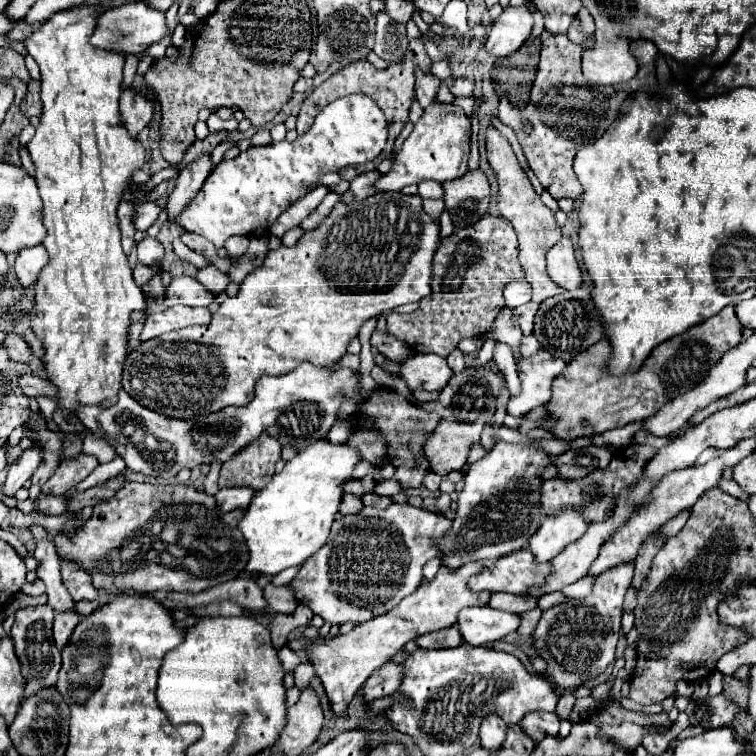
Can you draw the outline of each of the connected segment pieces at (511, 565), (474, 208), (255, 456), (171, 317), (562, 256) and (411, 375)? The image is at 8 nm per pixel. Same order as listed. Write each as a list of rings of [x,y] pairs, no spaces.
[[[516,550],[512,554],[500,556],[498,560],[484,564],[484,570],[470,578],[468,586],[472,590],[488,590],[488,592],[510,592],[522,594],[530,586],[544,584],[550,574],[550,564],[534,562],[530,550]]]
[[[468,170],[464,176],[444,182],[444,210],[452,212],[452,224],[466,228],[484,216],[490,202],[490,184],[482,170]]]
[[[268,434],[240,450],[234,458],[222,464],[218,488],[248,486],[254,490],[264,488],[274,476],[274,464],[280,458],[280,442]]]
[[[172,306],[172,308],[164,308],[164,310],[154,310],[148,314],[144,326],[142,326],[142,334],[140,340],[150,340],[156,338],[164,332],[172,332],[172,330],[180,330],[192,324],[208,324],[212,318],[208,308],[184,308],[184,306]]]
[[[560,238],[546,254],[546,272],[552,282],[564,290],[574,290],[582,284],[580,264],[574,256],[570,238]]]
[[[416,354],[400,366],[400,378],[410,390],[424,388],[426,392],[440,392],[452,378],[452,368],[438,354]]]

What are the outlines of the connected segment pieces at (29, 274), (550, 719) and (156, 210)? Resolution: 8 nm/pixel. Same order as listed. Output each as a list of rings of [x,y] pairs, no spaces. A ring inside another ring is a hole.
[[[42,244],[32,246],[32,248],[24,248],[18,252],[16,260],[14,260],[14,274],[18,278],[18,282],[26,288],[32,286],[38,278],[38,272],[48,264],[48,252]]]
[[[536,710],[532,714],[526,714],[520,720],[520,726],[522,726],[524,734],[528,734],[532,740],[540,742],[546,736],[556,736],[558,728],[560,728],[560,722],[558,722],[558,716],[554,712]]]
[[[156,202],[140,204],[136,208],[136,214],[132,216],[136,230],[148,230],[154,224],[154,220],[158,218],[158,214],[160,214],[160,206]]]

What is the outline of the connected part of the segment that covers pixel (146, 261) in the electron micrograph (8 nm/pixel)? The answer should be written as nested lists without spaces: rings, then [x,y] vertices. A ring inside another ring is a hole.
[[[146,236],[138,246],[138,262],[152,268],[152,266],[158,266],[162,268],[162,260],[164,260],[164,248],[162,244],[158,242],[158,238],[152,238],[152,236]]]

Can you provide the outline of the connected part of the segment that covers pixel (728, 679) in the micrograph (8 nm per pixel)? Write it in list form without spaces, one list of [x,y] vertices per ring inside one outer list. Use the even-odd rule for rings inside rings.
[[[722,676],[722,684],[724,684],[722,694],[726,698],[732,698],[732,702],[736,702],[736,706],[746,708],[746,702],[748,702],[748,684],[742,682],[742,680],[736,680],[734,676]]]

